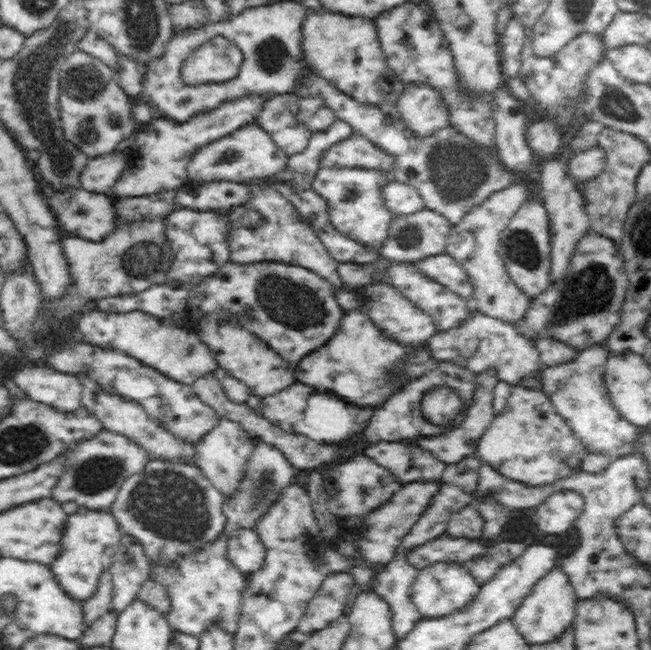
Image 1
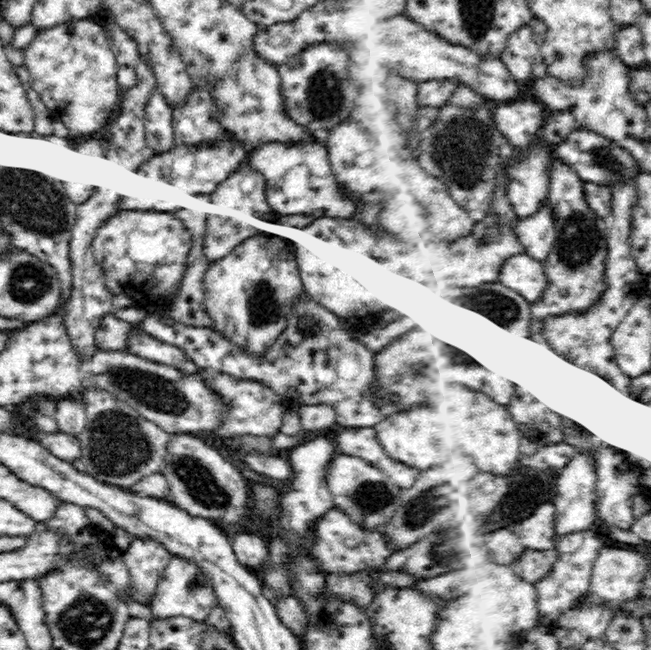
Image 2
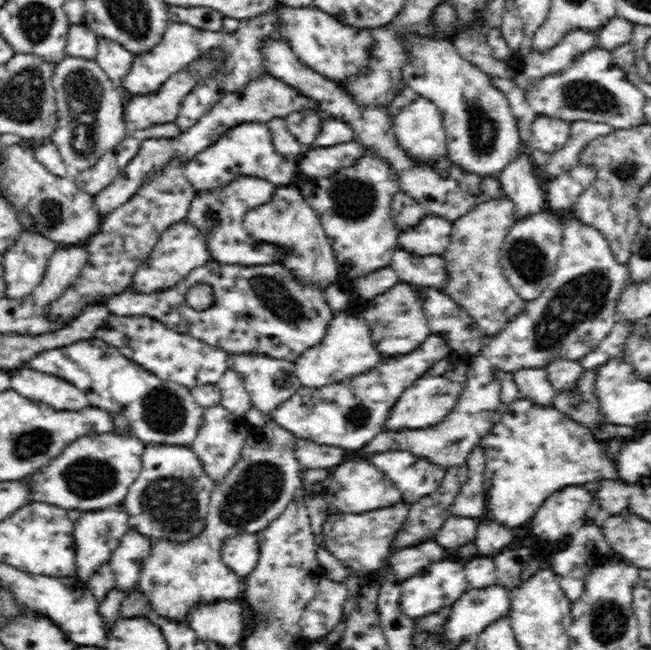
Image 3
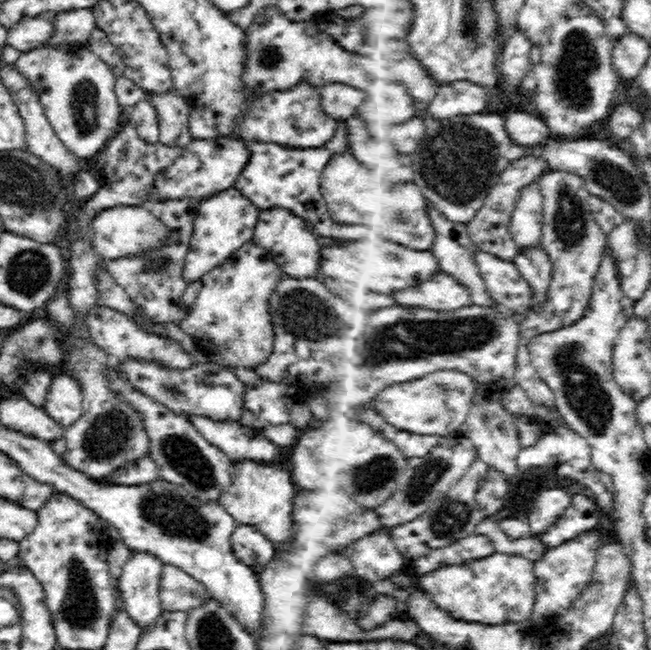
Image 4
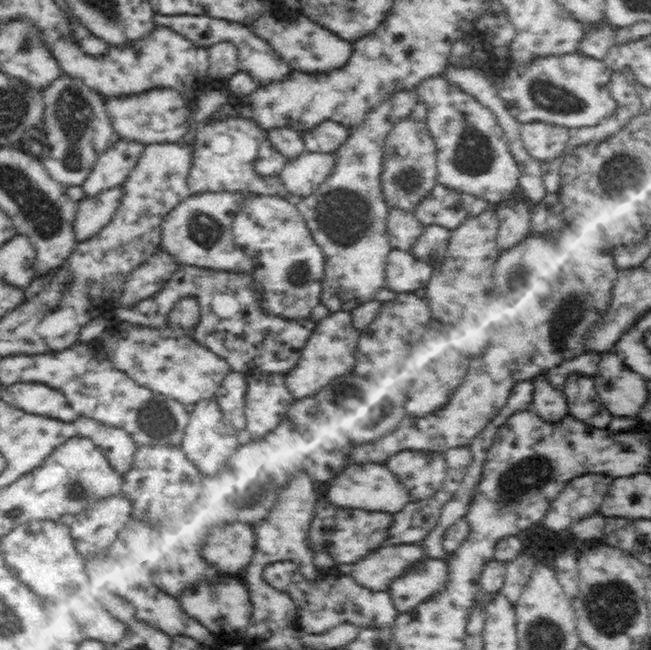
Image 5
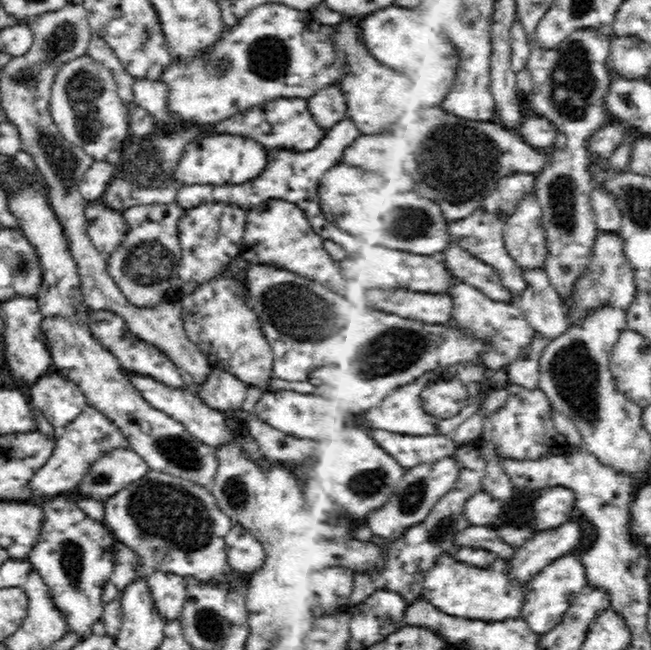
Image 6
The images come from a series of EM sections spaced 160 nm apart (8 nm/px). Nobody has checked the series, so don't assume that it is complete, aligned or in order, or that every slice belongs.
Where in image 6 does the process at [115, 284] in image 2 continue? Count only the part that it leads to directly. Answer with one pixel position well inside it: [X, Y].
[105, 227]

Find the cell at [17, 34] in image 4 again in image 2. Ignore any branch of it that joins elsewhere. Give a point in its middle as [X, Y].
[60, 6]

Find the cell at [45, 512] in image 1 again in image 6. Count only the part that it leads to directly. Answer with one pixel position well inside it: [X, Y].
[13, 526]

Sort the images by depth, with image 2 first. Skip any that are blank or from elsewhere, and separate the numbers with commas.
2, 4, 6, 1, 3, 5

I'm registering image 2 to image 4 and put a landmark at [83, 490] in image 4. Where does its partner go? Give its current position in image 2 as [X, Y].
[83, 497]

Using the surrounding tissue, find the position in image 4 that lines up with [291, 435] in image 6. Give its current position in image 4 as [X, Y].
[291, 437]

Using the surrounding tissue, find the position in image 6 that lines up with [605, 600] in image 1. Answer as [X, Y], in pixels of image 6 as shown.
[607, 593]

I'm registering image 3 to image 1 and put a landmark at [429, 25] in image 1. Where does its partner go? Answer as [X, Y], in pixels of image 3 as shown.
[429, 25]

